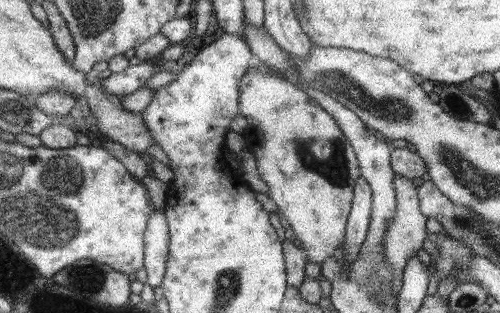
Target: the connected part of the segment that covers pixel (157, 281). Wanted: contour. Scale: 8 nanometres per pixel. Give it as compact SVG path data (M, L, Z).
M154 208L150 214L150 223L148 223L148 229L146 229L146 241L145 241L145 271L148 275L146 281L152 288L161 287L165 282L165 275L167 272L167 266L169 265L170 255L170 223L168 223L168 216L165 209Z

